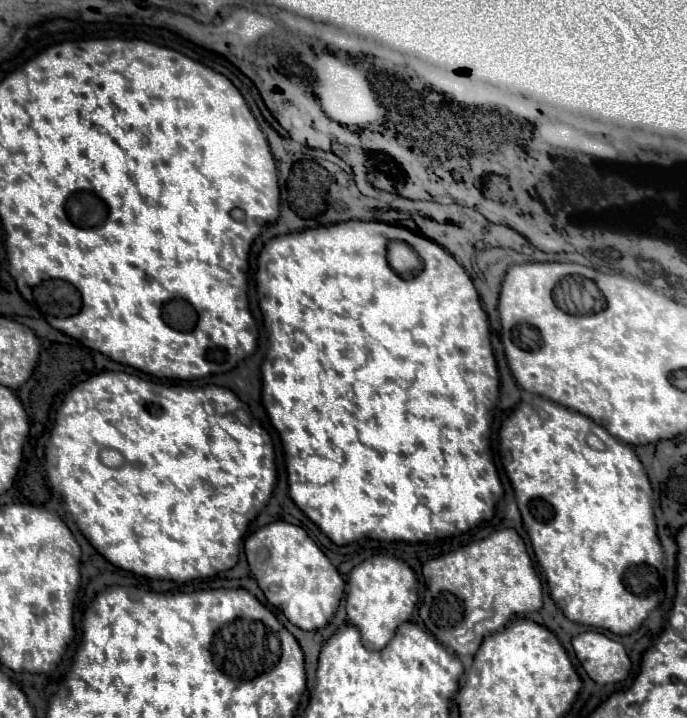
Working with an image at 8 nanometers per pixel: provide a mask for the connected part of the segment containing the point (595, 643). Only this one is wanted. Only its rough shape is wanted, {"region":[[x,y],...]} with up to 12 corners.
{"region":[[600,632],[572,638],[596,684],[628,678],[620,642]]}

